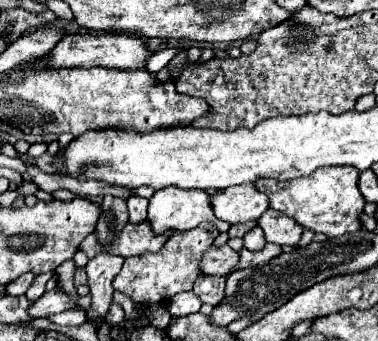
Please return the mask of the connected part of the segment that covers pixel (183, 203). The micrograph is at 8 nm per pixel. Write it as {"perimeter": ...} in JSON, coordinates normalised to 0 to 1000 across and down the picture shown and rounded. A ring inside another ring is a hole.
{"perimeter":[[[429,551],[397,581],[392,657],[407,686],[487,680],[508,674],[534,651],[561,651],[582,680],[603,680],[608,657],[582,651],[561,633],[550,610],[550,569],[540,557],[481,557],[481,551]]]}

